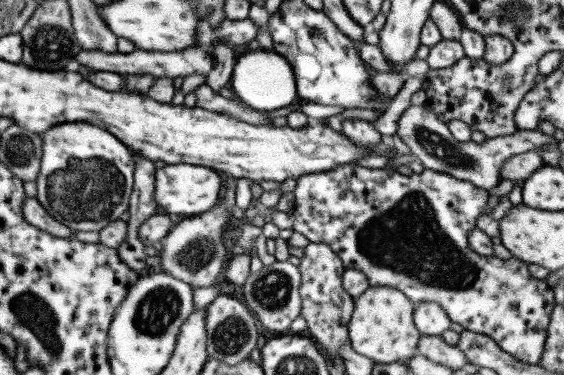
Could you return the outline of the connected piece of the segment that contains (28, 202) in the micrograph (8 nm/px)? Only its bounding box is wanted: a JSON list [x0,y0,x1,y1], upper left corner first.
[21,197,73,240]

